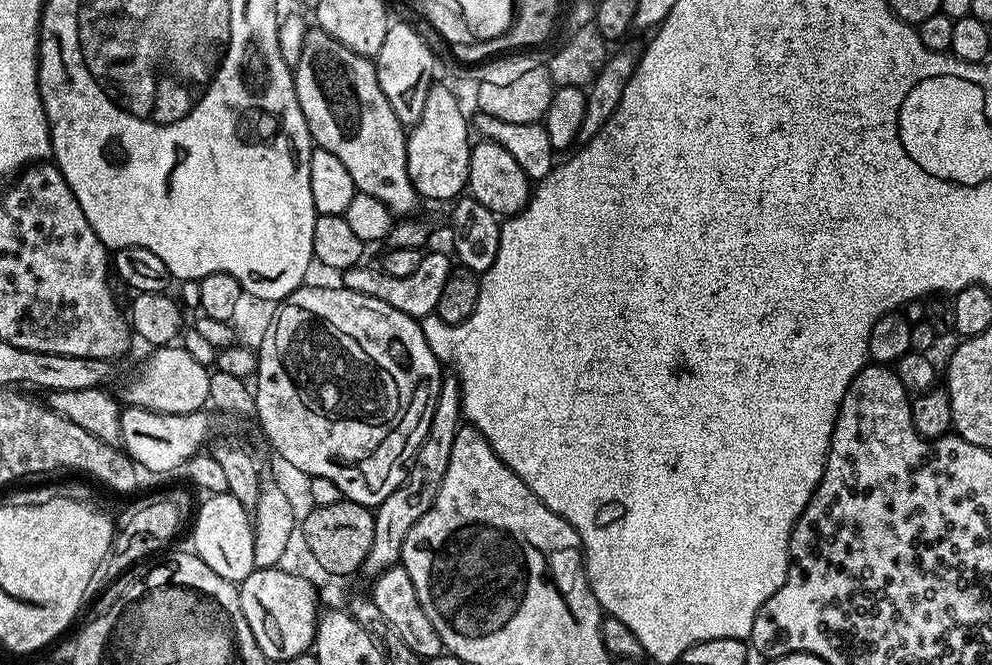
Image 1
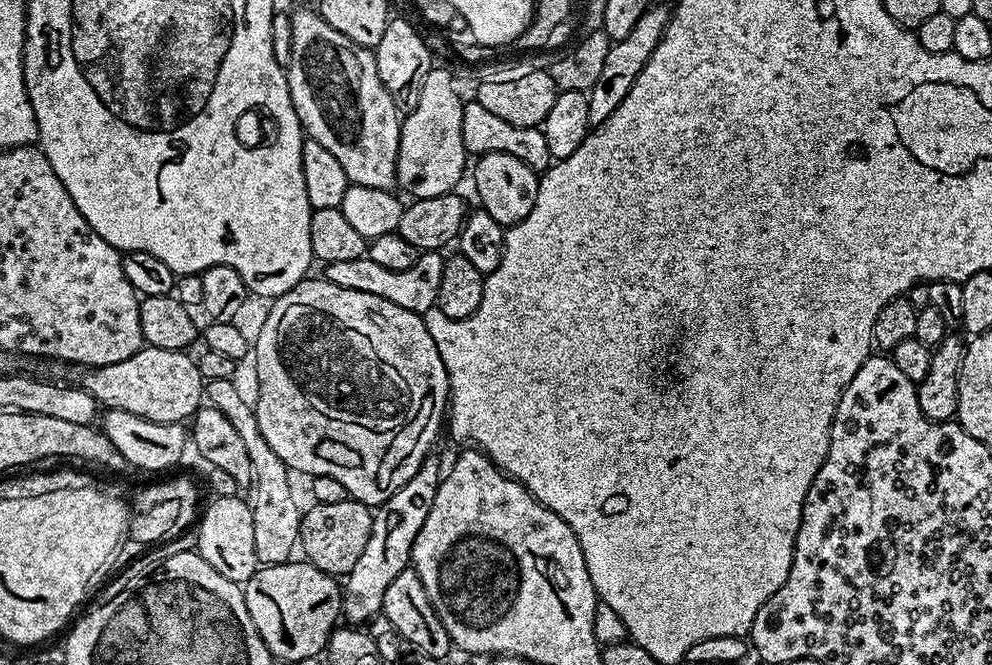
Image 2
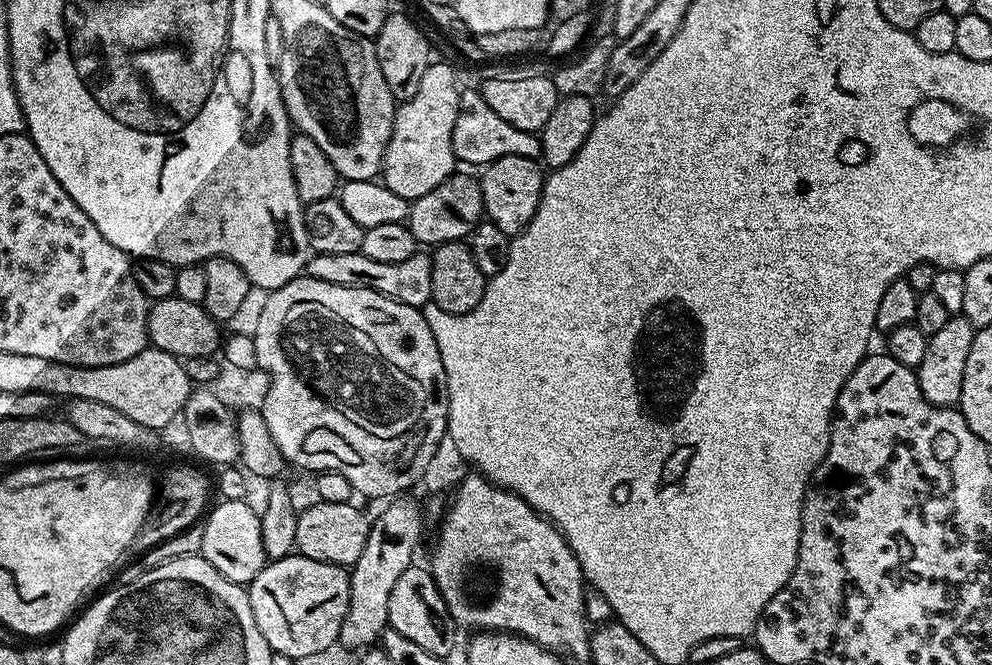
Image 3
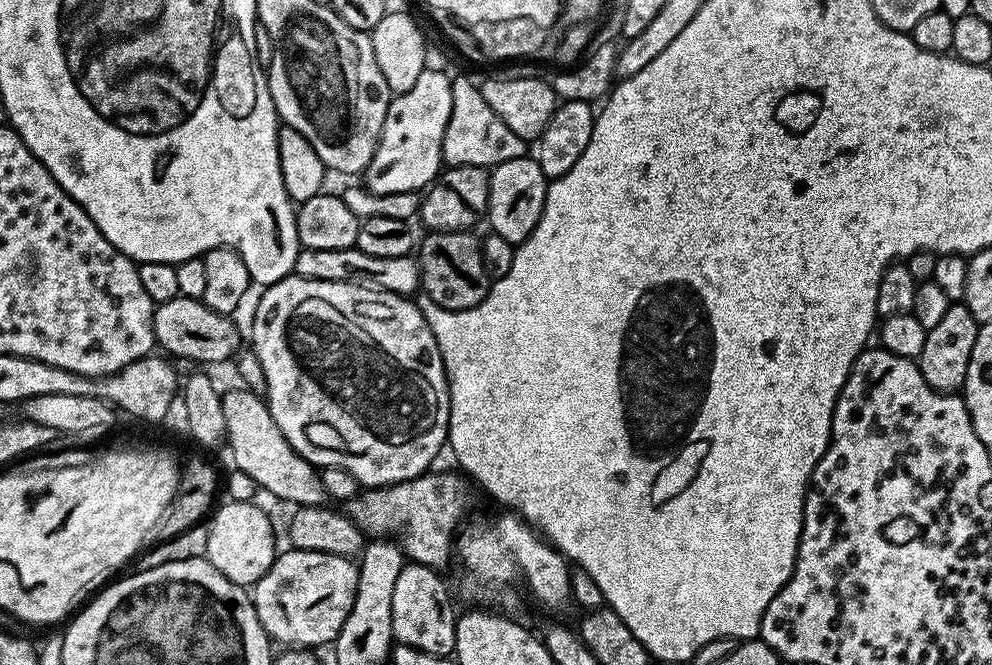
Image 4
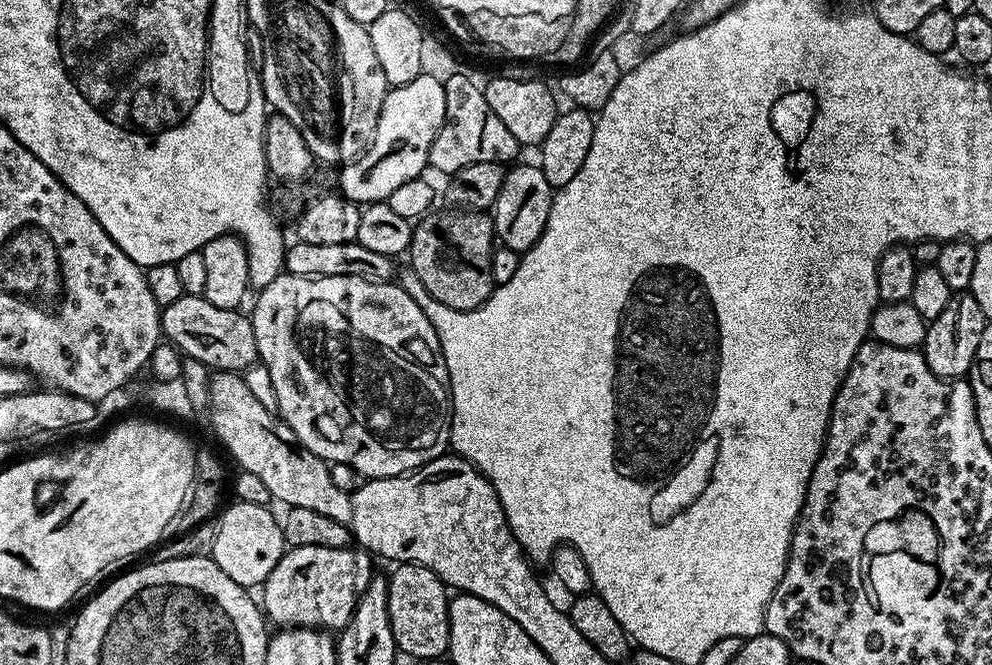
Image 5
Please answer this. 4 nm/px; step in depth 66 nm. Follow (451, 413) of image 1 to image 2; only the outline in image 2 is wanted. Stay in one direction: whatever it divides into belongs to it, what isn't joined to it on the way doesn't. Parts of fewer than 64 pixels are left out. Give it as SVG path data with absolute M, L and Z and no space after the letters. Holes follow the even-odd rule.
M429 454L418 474L414 474L406 486L390 494L390 498L373 511L370 539L354 570L350 570L342 580L342 616L349 625L364 626L381 615L387 587L412 563L414 538L418 538L418 530L422 530L422 522L426 522L426 514L430 514L430 506L434 506L434 494L438 494L441 479L442 467L435 460L435 455Z

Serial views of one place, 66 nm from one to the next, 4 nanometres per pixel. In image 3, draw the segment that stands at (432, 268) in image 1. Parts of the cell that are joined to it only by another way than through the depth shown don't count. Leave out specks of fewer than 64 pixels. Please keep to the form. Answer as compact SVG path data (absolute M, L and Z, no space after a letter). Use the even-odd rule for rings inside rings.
M417 250L410 258L403 262L374 262L374 258L366 258L358 251L354 254L322 254L309 255L306 272L313 280L330 282L334 286L350 286L351 288L365 288L381 292L391 300L402 302L411 308L423 309L432 299L430 286L430 270L432 258L427 251Z

